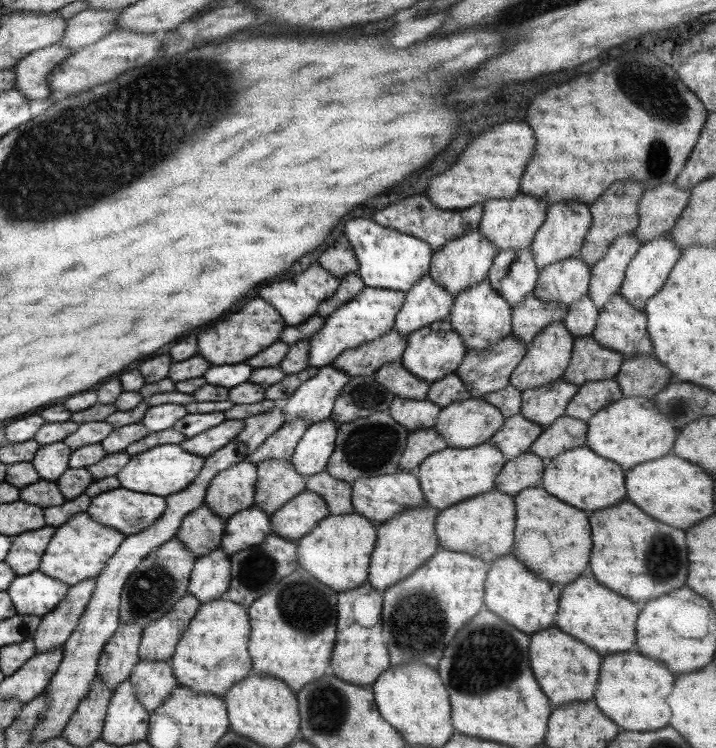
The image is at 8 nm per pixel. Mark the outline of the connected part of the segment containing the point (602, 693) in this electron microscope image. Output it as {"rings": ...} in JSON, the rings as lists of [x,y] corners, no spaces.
{"rings":[[[636,650],[619,652],[603,658],[593,702],[613,724],[633,732],[647,732],[667,726],[671,714],[669,706],[665,704],[665,696],[671,692],[671,688],[673,676],[667,668],[641,656]]]}

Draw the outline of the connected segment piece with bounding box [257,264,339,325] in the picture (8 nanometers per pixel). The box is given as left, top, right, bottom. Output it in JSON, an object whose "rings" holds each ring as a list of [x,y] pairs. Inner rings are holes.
{"rings":[[[311,264],[301,273],[293,275],[292,278],[273,282],[261,288],[257,296],[263,298],[267,304],[277,310],[277,314],[284,320],[285,325],[298,325],[316,314],[319,303],[335,293],[337,285],[339,285],[339,279],[331,276],[318,264]]]}

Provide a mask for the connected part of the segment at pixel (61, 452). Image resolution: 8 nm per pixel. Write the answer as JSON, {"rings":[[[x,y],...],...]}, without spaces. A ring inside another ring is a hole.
{"rings":[[[59,441],[41,445],[35,452],[30,464],[40,480],[56,482],[68,468],[68,459],[72,451]]]}

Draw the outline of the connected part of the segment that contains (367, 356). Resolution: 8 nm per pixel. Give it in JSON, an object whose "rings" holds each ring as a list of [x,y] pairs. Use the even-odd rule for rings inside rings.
{"rings":[[[395,329],[379,339],[367,341],[357,347],[345,349],[331,361],[331,368],[337,368],[347,373],[349,378],[354,376],[373,376],[383,365],[397,360],[404,349],[403,338]]]}

